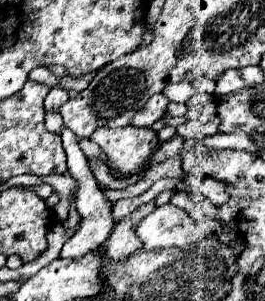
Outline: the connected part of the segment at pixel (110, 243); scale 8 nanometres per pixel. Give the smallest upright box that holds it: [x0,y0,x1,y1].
[103,203,155,259]

